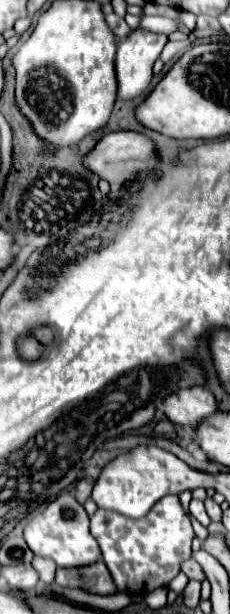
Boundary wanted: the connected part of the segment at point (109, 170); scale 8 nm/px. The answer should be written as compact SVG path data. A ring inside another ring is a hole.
M110 132L98 140L98 144L88 154L82 156L82 166L110 184L122 186L124 182L132 182L140 170L148 170L150 160L154 160L154 142L150 138L136 132Z

